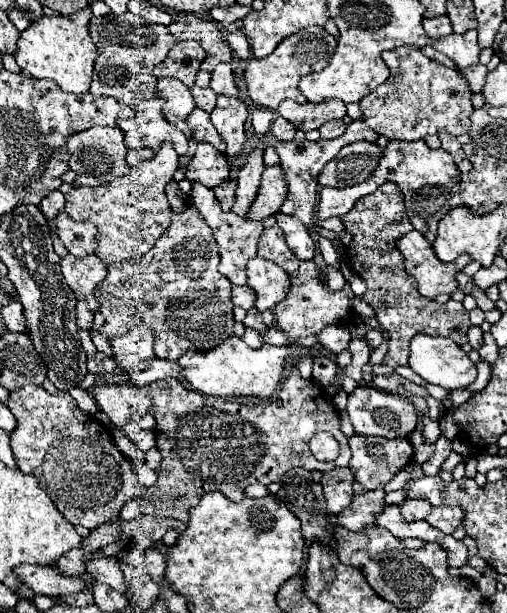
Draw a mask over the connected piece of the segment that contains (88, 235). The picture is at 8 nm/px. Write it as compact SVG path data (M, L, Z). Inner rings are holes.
M60 210L56 216L56 228L58 238L70 254L88 256L96 252L98 228L94 228L94 224L90 224L88 220L70 220L70 216L66 216L66 212Z

